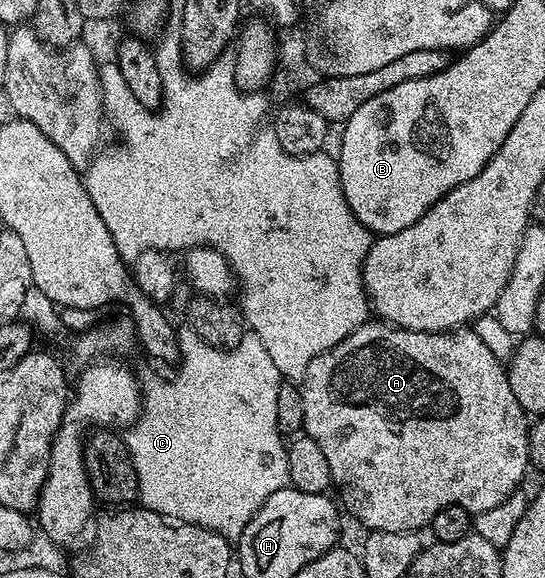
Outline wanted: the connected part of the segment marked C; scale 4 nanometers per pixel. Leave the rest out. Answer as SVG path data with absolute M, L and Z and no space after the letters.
M188 325L179 326L177 332L180 356L180 362L176 367L178 376L171 383L154 383L150 388L148 386L145 388L142 409L138 413L138 418L130 423L124 431L128 453L132 457L132 465L136 465L137 502L141 506L147 507L149 511L156 512L157 515L165 515L171 521L195 523L204 529L212 529L216 533L220 533L225 539L234 541L250 523L250 518L261 509L264 501L268 501L268 497L272 497L272 493L276 493L290 482L288 457L286 456L287 444L284 442L284 435L279 430L276 419L277 391L284 380L282 374L276 369L272 357L268 354L268 349L264 349L264 341L260 341L260 337L256 337L253 333L247 333L240 341L240 345L223 349L208 345L208 341L201 339Z

